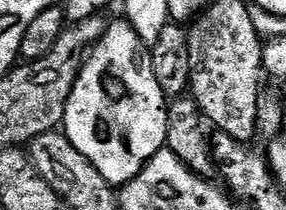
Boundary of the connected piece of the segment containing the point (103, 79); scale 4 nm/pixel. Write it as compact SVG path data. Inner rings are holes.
M125 20L119 22L111 21L106 27L104 36L94 46L90 52L89 58L82 63L82 71L76 80L76 84L72 88L72 96L68 100L68 108L66 109L66 121L64 123L64 133L66 139L77 148L80 153L86 157L96 168L96 172L100 172L100 176L104 176L104 180L108 180L111 186L121 188L127 182L131 182L138 173L145 168L148 160L152 160L152 156L156 156L156 152L160 152L166 145L166 133L168 132L168 99L166 93L160 88L160 84L156 84L156 72L152 68L152 50L151 47L144 44L144 40L140 40L140 36L136 36L136 28L132 28L132 24Z

